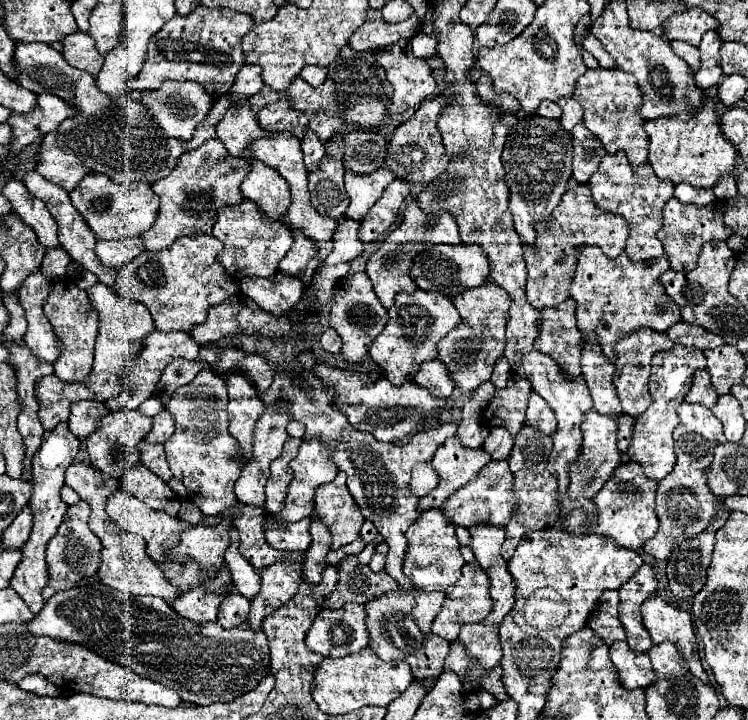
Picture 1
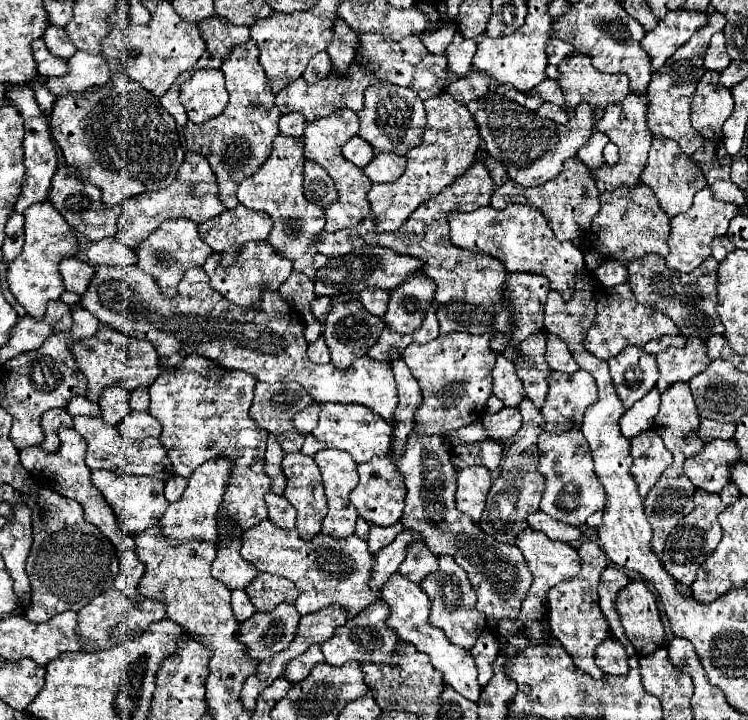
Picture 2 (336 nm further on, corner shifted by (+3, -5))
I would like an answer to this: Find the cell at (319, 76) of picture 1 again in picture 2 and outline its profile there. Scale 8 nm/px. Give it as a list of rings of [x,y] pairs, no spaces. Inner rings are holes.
[[[321,51],[309,61],[309,65],[307,65],[305,73],[303,73],[303,79],[309,81],[309,83],[317,83],[321,77],[327,75],[329,69],[331,69],[331,59],[329,59],[329,55],[325,51]]]

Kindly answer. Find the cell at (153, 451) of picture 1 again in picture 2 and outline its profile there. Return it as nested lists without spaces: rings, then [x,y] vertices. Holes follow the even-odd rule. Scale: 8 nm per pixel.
[[[73,417],[73,429],[87,443],[85,463],[89,469],[109,469],[113,473],[123,473],[123,475],[149,475],[163,481],[167,481],[173,475],[173,467],[167,459],[167,451],[157,437],[149,437],[143,441],[125,439],[117,431],[117,427],[103,423],[101,417]]]

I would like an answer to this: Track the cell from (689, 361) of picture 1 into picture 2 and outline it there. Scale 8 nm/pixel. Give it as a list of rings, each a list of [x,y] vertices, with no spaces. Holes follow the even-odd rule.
[[[687,337],[687,345],[683,349],[669,347],[657,353],[655,359],[659,367],[659,391],[665,391],[675,381],[689,381],[697,373],[705,371],[711,363],[705,351],[705,341],[697,337]]]

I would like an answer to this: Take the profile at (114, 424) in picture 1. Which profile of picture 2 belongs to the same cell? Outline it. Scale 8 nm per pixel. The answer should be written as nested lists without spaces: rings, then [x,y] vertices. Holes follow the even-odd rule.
[[[111,383],[101,393],[99,407],[101,407],[103,421],[109,425],[117,425],[121,421],[121,417],[125,417],[131,411],[131,393],[123,385]]]

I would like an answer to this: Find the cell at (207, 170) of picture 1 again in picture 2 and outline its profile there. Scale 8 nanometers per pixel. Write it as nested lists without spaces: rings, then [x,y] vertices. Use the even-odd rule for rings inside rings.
[[[187,153],[177,173],[177,179],[167,189],[147,191],[123,203],[123,211],[117,221],[117,239],[127,247],[135,249],[141,243],[141,239],[151,235],[167,219],[191,219],[195,223],[205,223],[207,219],[213,219],[223,211],[225,207],[217,197],[217,179],[207,159],[197,153]]]

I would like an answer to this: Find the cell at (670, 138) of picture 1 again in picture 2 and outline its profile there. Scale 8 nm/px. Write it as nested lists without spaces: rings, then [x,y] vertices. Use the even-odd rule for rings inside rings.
[[[705,25],[699,31],[695,31],[693,37],[675,51],[673,59],[669,59],[663,69],[653,73],[653,79],[651,79],[651,83],[647,87],[647,99],[649,99],[647,123],[649,123],[649,129],[659,139],[673,139],[673,141],[677,141],[681,151],[685,155],[689,155],[689,157],[705,143],[705,139],[701,135],[697,135],[697,131],[691,127],[689,113],[691,113],[693,93],[697,89],[697,83],[701,81],[701,75],[705,73],[703,55],[705,55],[709,39],[713,37],[715,31],[719,31],[719,27],[715,27],[715,25]]]

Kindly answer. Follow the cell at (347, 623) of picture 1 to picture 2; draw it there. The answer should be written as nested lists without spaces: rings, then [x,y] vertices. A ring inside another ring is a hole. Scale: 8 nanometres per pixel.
[[[321,645],[309,647],[303,655],[299,655],[297,659],[291,659],[289,665],[285,665],[283,677],[287,677],[291,683],[299,683],[301,679],[305,679],[315,663],[323,661],[323,653],[321,653]]]

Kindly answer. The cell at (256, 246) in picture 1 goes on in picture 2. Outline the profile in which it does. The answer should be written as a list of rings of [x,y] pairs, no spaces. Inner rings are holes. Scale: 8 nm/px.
[[[243,205],[223,211],[205,223],[199,225],[201,239],[215,251],[221,253],[221,265],[231,267],[237,259],[237,247],[243,247],[249,241],[267,239],[273,223],[267,213],[251,211]]]

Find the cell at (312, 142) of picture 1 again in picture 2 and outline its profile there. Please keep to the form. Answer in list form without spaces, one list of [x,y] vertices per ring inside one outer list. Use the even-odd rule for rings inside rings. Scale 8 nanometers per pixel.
[[[293,111],[289,115],[281,115],[279,119],[279,131],[289,137],[303,137],[305,129],[305,117],[299,111]]]

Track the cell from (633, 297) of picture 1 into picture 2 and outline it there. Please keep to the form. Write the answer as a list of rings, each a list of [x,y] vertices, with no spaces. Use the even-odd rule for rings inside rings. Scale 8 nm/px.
[[[491,205],[481,207],[471,213],[449,213],[449,237],[451,243],[473,253],[485,253],[499,259],[509,273],[533,273],[543,275],[549,281],[549,287],[559,291],[563,299],[573,295],[575,273],[585,267],[583,253],[571,245],[571,241],[557,241],[543,213],[529,205],[509,205],[503,211],[493,209]]]

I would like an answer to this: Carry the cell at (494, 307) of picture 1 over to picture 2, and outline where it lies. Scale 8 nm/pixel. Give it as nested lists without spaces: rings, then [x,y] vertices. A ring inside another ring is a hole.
[[[449,333],[429,343],[411,343],[403,353],[403,361],[419,381],[423,401],[415,413],[415,435],[445,435],[457,431],[485,415],[491,393],[491,371],[497,353],[491,351],[489,335]]]

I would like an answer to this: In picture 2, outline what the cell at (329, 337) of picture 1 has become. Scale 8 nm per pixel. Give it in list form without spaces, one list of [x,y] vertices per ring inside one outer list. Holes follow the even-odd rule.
[[[319,337],[315,343],[309,345],[309,359],[311,359],[313,363],[329,363],[329,361],[331,361],[329,349],[327,349],[323,337]]]

